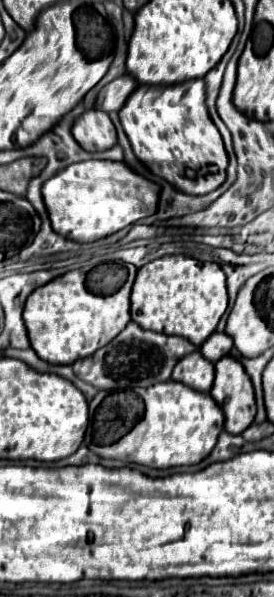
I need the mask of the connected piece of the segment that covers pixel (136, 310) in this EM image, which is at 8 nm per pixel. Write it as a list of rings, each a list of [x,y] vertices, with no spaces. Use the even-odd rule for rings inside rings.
[[[173,254],[157,258],[137,272],[131,292],[131,320],[141,328],[183,336],[201,346],[215,332],[227,304],[227,278],[217,262],[199,262],[185,254]]]

